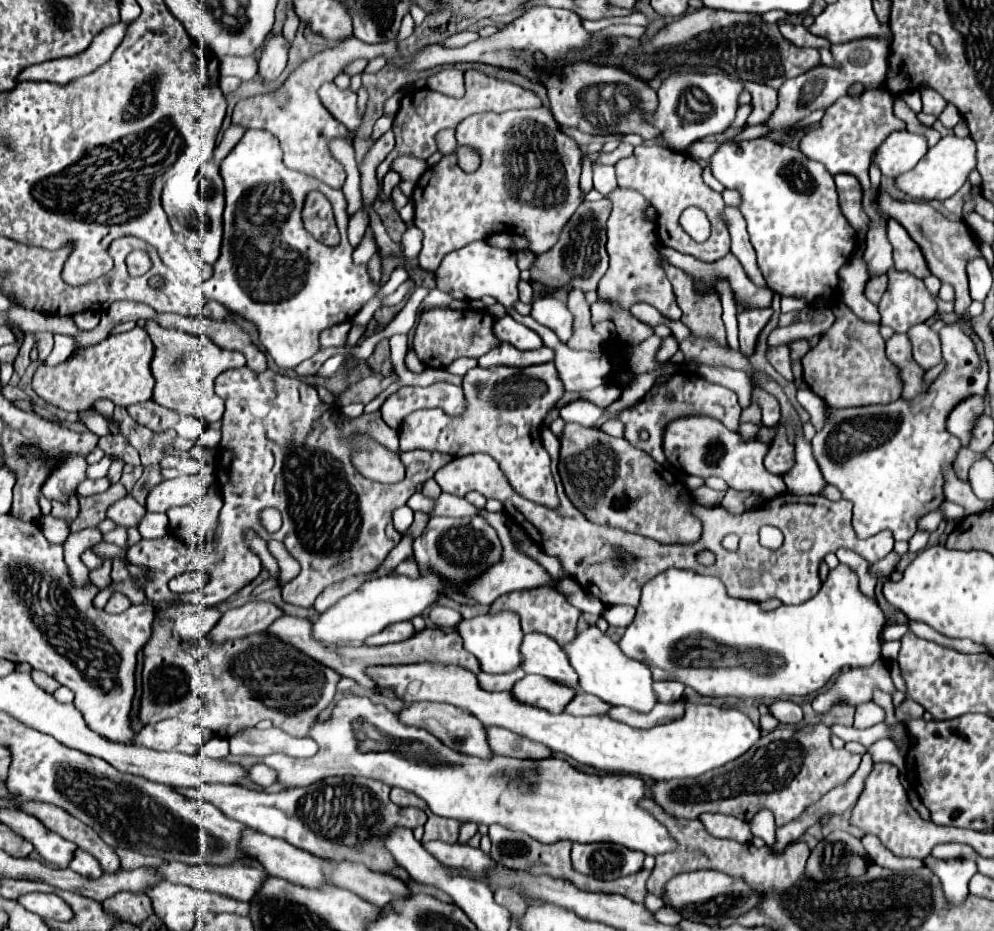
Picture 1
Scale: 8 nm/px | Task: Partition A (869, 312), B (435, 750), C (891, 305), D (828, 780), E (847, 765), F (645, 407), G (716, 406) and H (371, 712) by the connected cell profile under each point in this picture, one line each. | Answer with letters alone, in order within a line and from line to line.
A
B H
C
D E
F G

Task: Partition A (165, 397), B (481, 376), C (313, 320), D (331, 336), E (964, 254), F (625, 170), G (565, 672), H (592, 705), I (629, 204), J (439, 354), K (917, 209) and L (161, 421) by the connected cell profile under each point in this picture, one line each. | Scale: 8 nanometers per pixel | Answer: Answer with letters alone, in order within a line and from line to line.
A
B
C
D
E K
F
G
H
I
J
L

